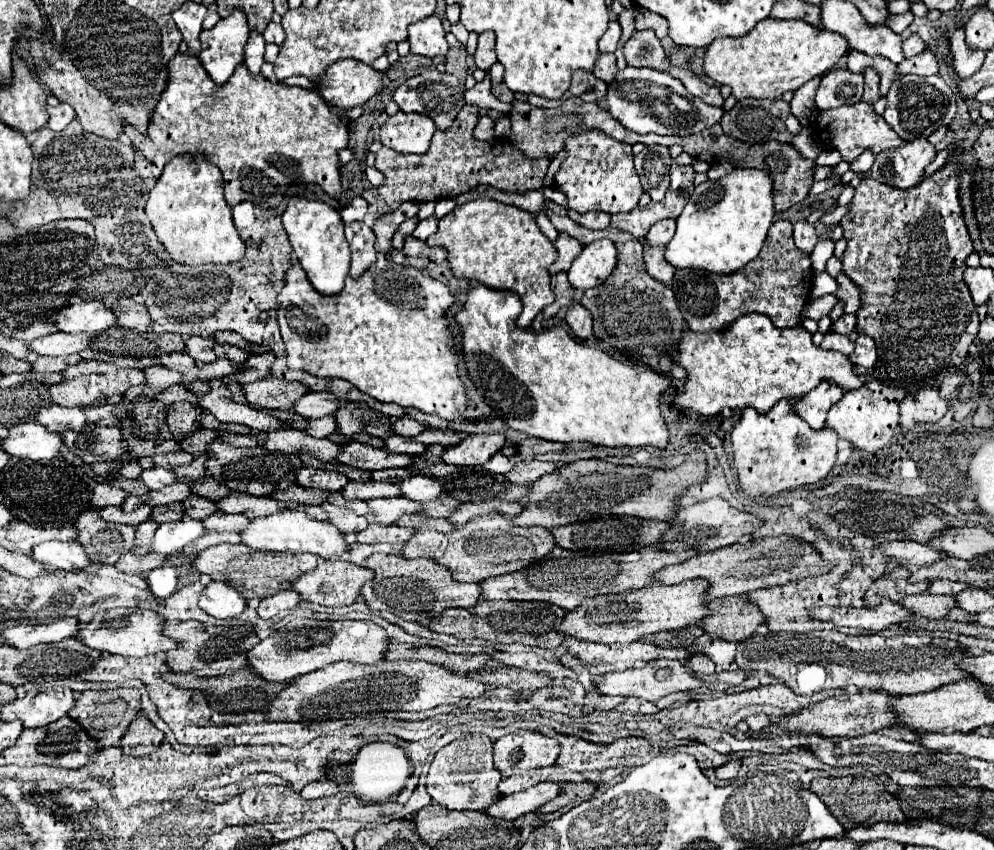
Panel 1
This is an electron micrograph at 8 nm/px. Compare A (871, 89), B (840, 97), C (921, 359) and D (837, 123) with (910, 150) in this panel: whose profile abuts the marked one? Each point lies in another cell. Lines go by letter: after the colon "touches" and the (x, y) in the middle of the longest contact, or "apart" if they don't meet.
A: apart
B: apart
C: touches (896, 187)
D: touches (890, 148)

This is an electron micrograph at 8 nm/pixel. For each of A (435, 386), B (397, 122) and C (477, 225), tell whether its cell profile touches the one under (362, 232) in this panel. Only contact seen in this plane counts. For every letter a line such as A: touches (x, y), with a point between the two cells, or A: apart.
A: touches (365, 270)
B: apart
C: apart

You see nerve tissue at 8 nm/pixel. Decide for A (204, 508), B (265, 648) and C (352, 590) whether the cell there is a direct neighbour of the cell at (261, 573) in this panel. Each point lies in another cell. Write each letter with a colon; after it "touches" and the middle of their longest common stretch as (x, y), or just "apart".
A: apart
B: apart
C: touches (294, 581)

